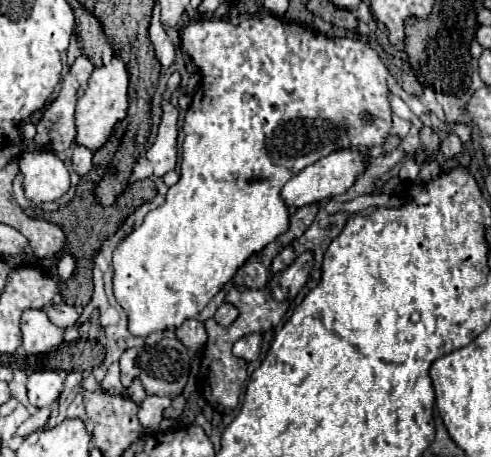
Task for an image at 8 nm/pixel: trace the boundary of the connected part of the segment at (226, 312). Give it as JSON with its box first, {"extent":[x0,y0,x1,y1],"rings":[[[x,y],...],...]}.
{"extent":[215,304,239,326],"rings":[[[223,304],[223,306],[219,306],[219,310],[217,310],[217,314],[215,314],[215,320],[217,320],[221,326],[229,326],[229,324],[235,322],[237,316],[239,316],[239,312],[237,312],[237,308],[235,308],[233,304]]]}

